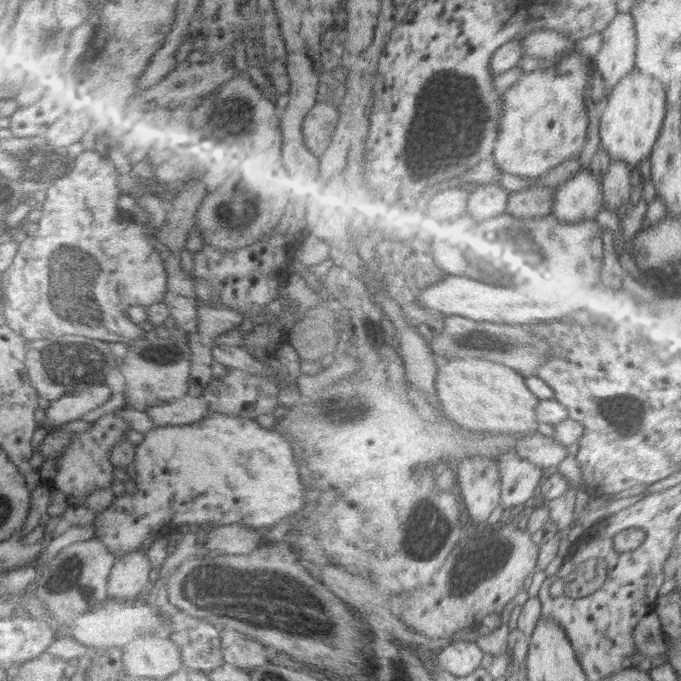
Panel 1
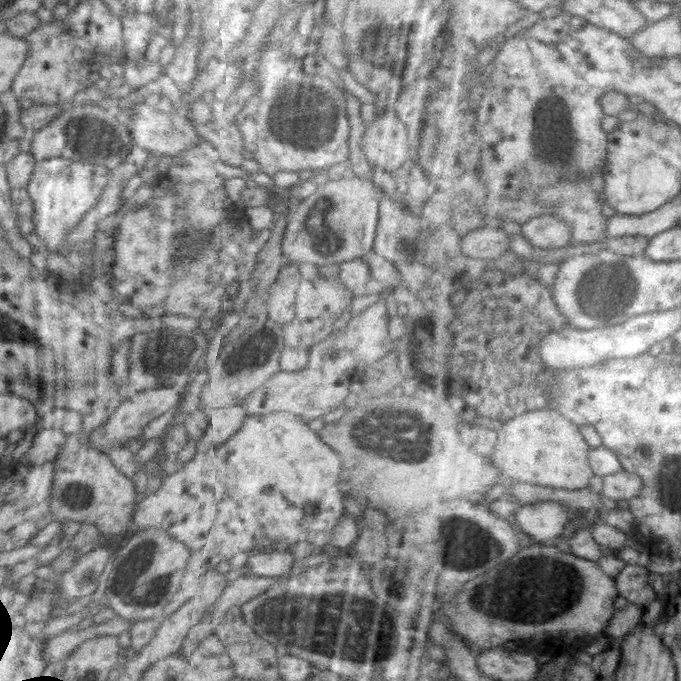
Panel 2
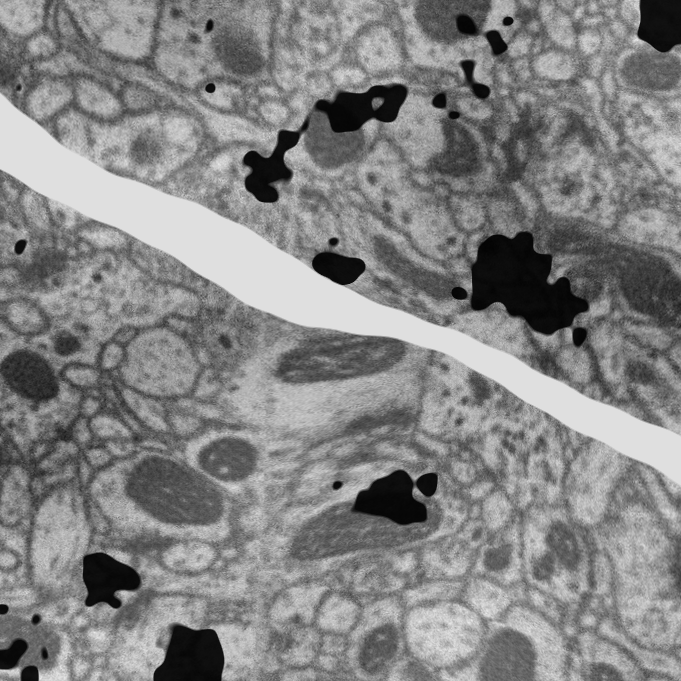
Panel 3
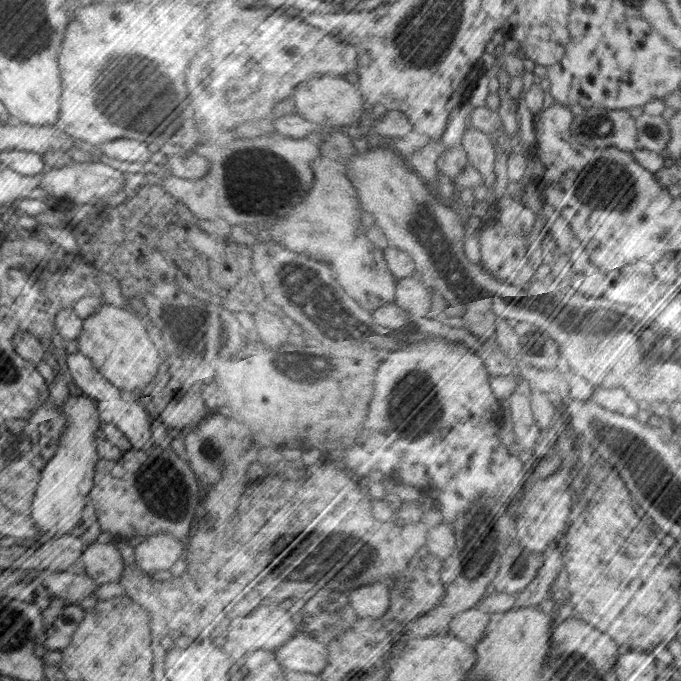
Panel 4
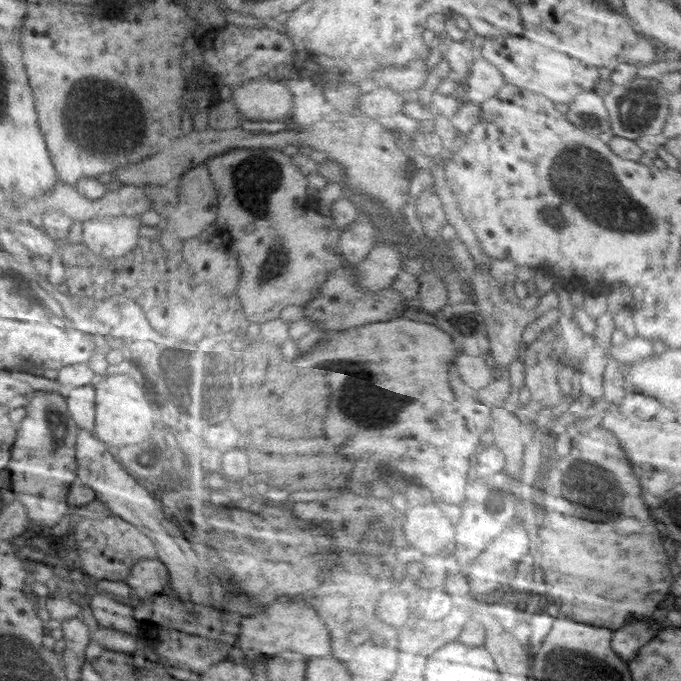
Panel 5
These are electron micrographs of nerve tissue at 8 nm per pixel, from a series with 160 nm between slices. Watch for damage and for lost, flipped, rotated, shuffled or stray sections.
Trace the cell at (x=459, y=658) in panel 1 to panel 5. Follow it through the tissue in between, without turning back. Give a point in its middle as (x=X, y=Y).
(x=147, y=579)

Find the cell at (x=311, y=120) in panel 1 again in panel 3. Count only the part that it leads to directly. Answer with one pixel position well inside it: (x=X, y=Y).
(x=379, y=50)

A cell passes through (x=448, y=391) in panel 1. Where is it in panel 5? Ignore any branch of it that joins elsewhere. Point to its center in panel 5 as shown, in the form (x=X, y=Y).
(x=122, y=414)

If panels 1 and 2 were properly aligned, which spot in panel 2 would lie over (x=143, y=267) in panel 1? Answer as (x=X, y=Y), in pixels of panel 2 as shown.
(x=258, y=271)

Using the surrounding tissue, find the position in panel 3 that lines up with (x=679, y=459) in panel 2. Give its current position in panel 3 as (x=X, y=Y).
(x=33, y=346)

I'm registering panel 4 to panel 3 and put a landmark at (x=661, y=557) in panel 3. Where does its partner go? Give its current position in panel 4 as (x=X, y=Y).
(x=628, y=553)

